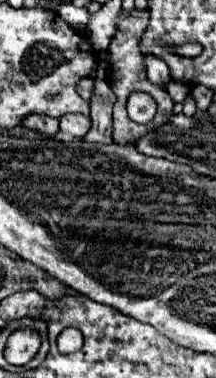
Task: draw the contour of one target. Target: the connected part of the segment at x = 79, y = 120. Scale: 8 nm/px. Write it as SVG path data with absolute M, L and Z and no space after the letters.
M65 114L59 118L59 128L61 132L67 132L71 136L85 136L91 126L91 120L87 116L79 114Z

